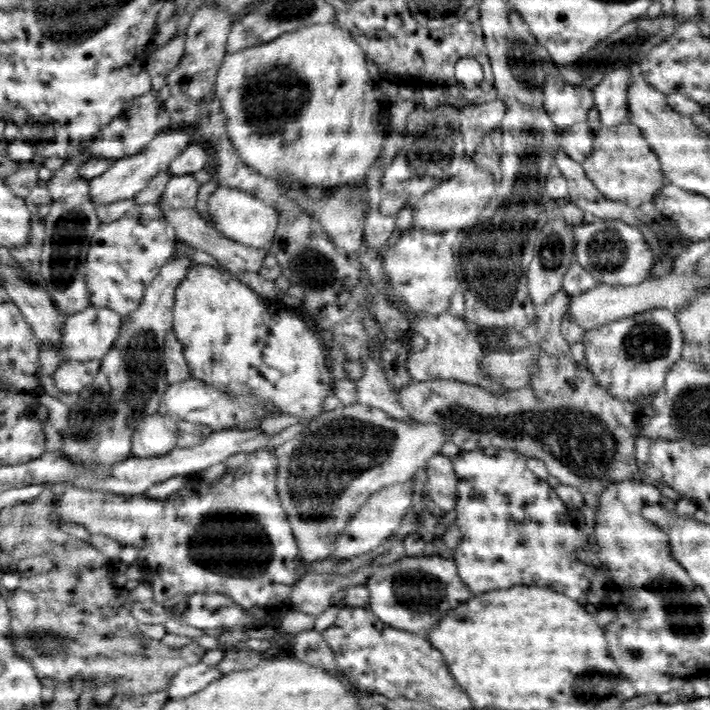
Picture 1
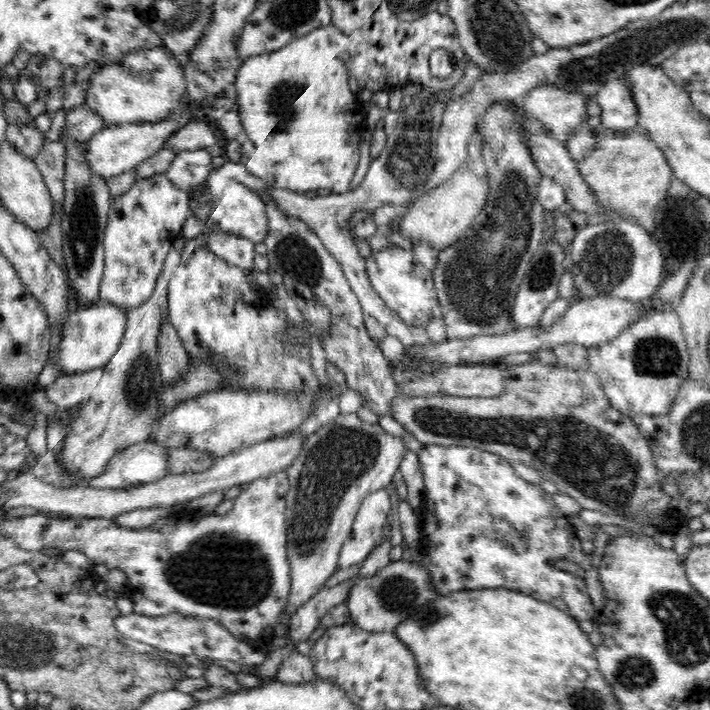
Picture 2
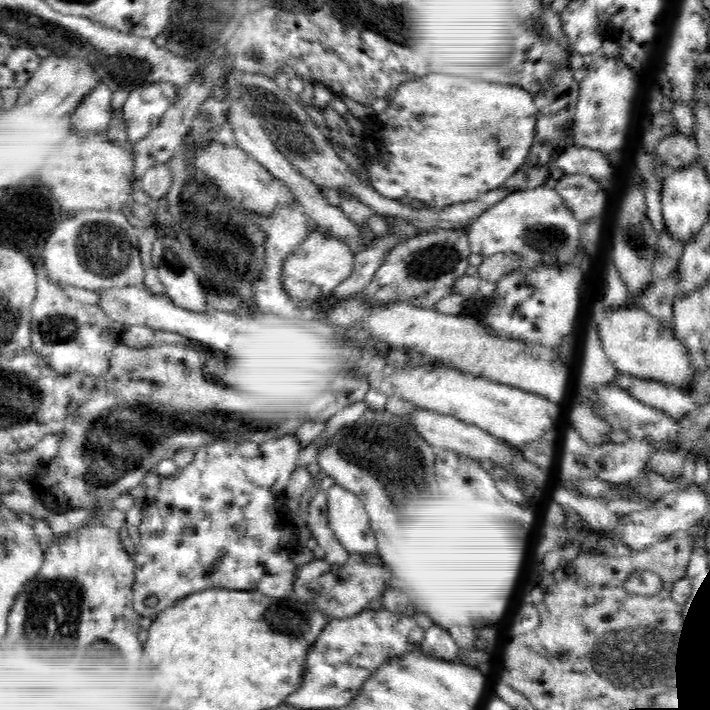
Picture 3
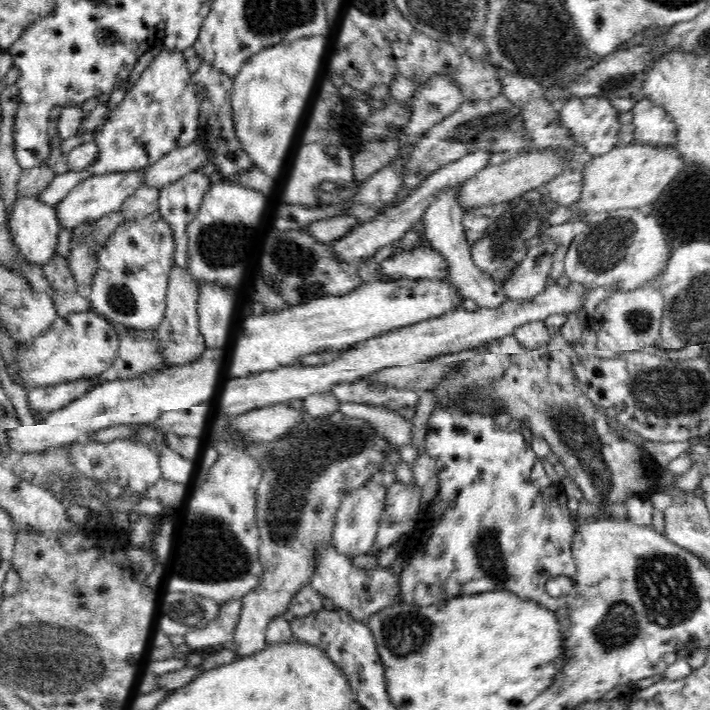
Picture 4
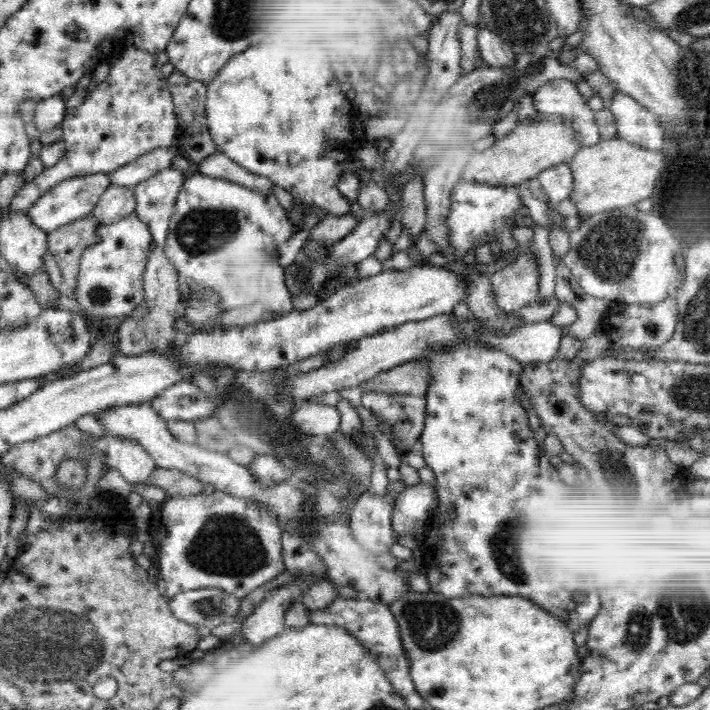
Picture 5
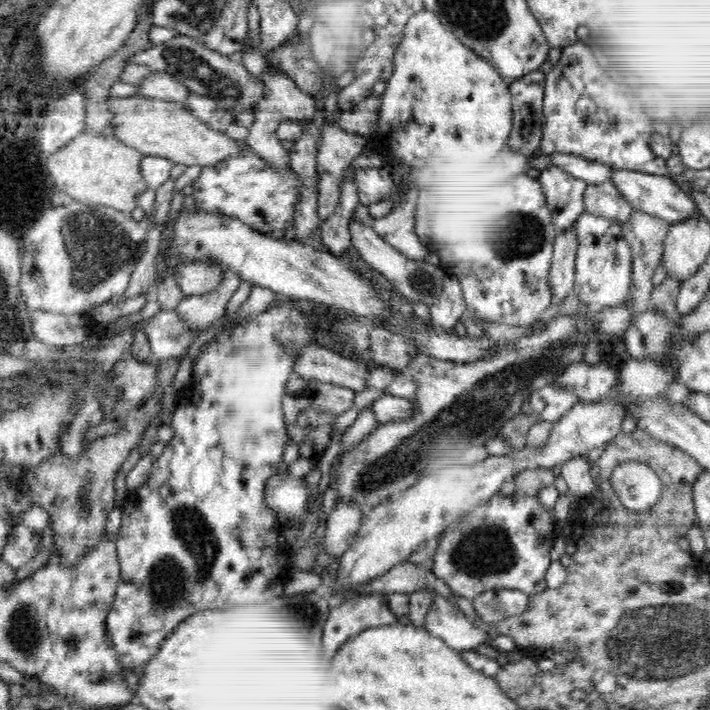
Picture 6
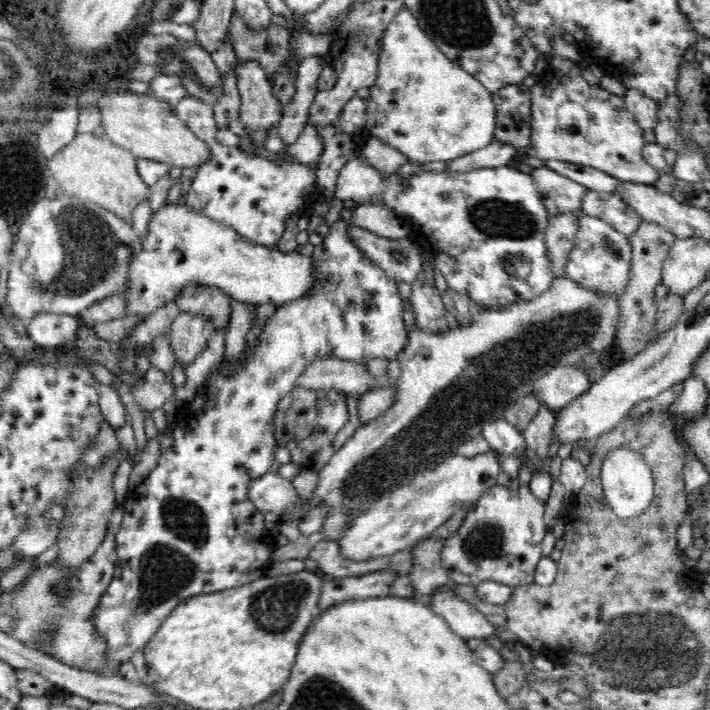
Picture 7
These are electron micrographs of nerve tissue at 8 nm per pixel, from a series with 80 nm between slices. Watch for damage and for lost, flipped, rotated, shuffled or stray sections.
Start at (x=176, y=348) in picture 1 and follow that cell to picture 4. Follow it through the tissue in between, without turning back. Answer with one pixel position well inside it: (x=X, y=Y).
(x=180, y=342)

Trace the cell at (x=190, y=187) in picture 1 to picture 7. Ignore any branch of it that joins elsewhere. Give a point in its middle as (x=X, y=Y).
(x=561, y=194)

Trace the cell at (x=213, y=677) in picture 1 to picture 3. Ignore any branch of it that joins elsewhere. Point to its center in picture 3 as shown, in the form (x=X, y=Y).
(x=524, y=709)

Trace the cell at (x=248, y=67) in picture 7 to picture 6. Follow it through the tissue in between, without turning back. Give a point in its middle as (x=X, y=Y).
(x=284, y=102)

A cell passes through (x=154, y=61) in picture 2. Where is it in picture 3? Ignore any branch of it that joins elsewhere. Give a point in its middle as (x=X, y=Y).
(x=613, y=112)

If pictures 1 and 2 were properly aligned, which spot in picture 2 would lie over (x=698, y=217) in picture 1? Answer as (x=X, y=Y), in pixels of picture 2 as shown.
(x=704, y=219)

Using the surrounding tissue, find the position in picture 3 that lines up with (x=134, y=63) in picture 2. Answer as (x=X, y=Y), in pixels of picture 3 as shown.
(x=620, y=86)

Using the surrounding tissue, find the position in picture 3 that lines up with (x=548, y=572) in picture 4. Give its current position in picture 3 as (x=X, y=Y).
(x=160, y=584)

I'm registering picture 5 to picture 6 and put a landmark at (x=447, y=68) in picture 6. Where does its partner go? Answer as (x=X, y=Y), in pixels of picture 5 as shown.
(x=269, y=69)

